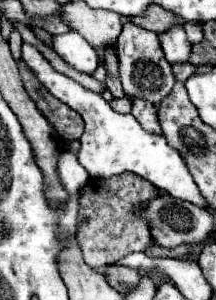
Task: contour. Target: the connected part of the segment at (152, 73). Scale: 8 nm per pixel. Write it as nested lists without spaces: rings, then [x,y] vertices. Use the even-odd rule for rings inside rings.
[[[126,22],[116,42],[116,54],[120,60],[120,80],[122,80],[126,96],[144,98],[152,104],[160,104],[160,100],[172,90],[176,80],[172,76],[168,60],[162,54],[158,34],[144,30],[132,22]]]

